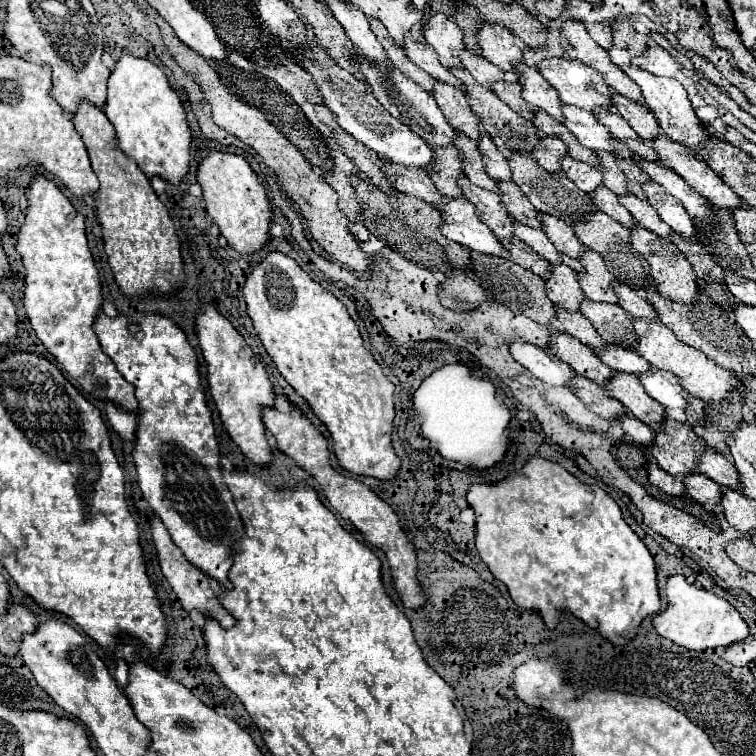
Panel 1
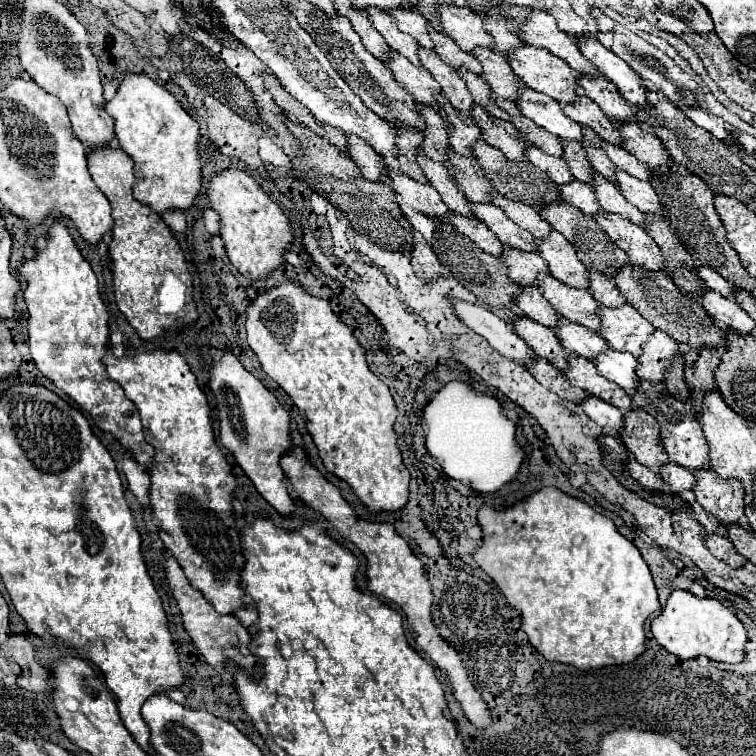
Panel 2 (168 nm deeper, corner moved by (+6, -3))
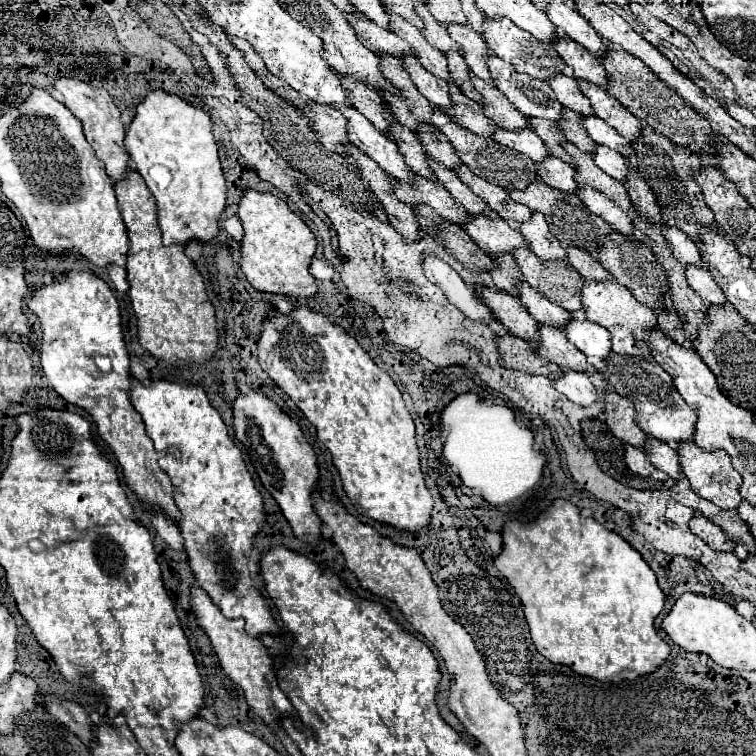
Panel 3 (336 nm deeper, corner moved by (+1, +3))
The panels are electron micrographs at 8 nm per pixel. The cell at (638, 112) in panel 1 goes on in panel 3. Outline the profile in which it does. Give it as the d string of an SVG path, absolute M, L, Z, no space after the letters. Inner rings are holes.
M559 37L559 41L555 41L553 49L573 69L573 75L577 79L585 79L585 81L601 85L601 87L607 85L607 77L605 77L607 73L605 73L603 65L599 65L599 61L573 39Z

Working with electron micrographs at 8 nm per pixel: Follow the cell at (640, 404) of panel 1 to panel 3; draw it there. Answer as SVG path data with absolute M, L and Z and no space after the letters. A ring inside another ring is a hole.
M537 325L539 329L539 343L529 343L531 349L535 349L541 357L549 359L551 363L559 365L563 371L595 371L585 355L565 337L563 331L559 331L557 327L551 325Z

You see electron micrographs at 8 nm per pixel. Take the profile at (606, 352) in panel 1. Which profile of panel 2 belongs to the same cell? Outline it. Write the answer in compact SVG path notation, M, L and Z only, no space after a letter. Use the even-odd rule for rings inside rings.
M560 319L558 327L554 329L556 337L560 339L560 343L566 347L566 351L582 355L586 359L594 359L594 355L600 355L602 351L608 351L608 343L606 339L602 339L598 333L570 323L568 319Z

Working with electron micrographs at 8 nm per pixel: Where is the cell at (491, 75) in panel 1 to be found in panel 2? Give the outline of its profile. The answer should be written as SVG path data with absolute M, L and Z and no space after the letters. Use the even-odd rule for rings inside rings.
M430 27L428 31L430 31L430 35L432 35L436 53L440 55L440 59L442 59L446 65L450 65L452 69L466 67L468 71L472 71L472 73L476 73L476 75L482 75L482 65L478 63L478 59L474 59L474 55L462 51L448 35L436 31L434 27Z

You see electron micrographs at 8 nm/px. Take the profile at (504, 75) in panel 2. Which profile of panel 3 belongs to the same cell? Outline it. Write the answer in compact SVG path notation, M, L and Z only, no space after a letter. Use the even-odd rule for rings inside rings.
M441 23L441 25L461 45L461 53L463 53L463 59L467 61L469 69L483 81L491 83L491 75L487 73L487 65L485 65L485 57L489 55L489 49L487 49L483 37L465 25L451 25L451 23Z

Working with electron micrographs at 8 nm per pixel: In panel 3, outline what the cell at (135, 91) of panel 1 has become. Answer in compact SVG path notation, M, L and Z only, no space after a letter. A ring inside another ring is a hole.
M161 89L149 91L145 101L137 107L137 115L131 127L127 129L125 145L131 155L131 161L135 163L135 169L145 179L149 191L157 199L157 215L159 227L163 231L163 245L187 245L189 241L209 243L211 239L215 239L219 235L219 221L227 209L227 187L215 147L215 137L211 133L209 115L185 103L177 95L165 93Z

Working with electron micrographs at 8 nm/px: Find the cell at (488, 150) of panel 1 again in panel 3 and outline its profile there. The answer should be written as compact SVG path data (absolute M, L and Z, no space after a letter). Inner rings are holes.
M411 55L403 59L403 67L407 69L413 85L419 89L419 93L423 97L429 99L431 105L451 107L451 99L449 99L449 91L447 91L447 83L445 81L439 81L439 77L435 77L429 71L425 71L423 65Z

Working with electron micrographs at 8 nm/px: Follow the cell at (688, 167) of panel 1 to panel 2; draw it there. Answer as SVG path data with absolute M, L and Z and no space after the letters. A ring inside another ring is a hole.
M616 123L616 127L622 133L624 139L624 149L630 151L636 159L640 159L642 163L650 165L650 167L660 167L660 165L672 165L674 161L670 159L666 147L662 147L662 141L652 135L646 133L640 125L636 123Z

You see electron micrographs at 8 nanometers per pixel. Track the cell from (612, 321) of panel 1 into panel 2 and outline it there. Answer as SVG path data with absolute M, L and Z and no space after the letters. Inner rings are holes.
M538 275L540 291L550 301L550 305L564 317L578 325L584 325L598 333L598 301L590 295L590 291L568 287L566 283L554 279L552 275Z

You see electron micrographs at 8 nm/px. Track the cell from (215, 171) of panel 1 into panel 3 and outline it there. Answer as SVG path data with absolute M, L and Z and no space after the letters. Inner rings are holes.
M251 189L243 191L237 215L245 229L241 243L241 271L245 273L247 281L263 293L289 295L295 299L315 297L317 283L309 273L309 265L313 261L317 241L303 219L295 215L283 199Z

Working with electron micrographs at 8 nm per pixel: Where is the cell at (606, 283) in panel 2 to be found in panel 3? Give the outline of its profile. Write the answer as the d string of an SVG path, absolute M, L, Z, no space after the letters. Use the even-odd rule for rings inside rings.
M567 247L567 261L585 277L585 279L593 279L593 281L605 281L611 279L611 273L607 269L603 269L603 265L599 261L595 261L587 251L577 249L577 247Z

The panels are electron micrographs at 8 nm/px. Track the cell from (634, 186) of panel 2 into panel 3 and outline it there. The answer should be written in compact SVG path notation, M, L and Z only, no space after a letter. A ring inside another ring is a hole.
M597 145L595 151L593 151L593 161L599 169L609 173L611 177L615 177L619 181L625 181L627 165L625 165L625 159L617 151L607 149L605 145Z

